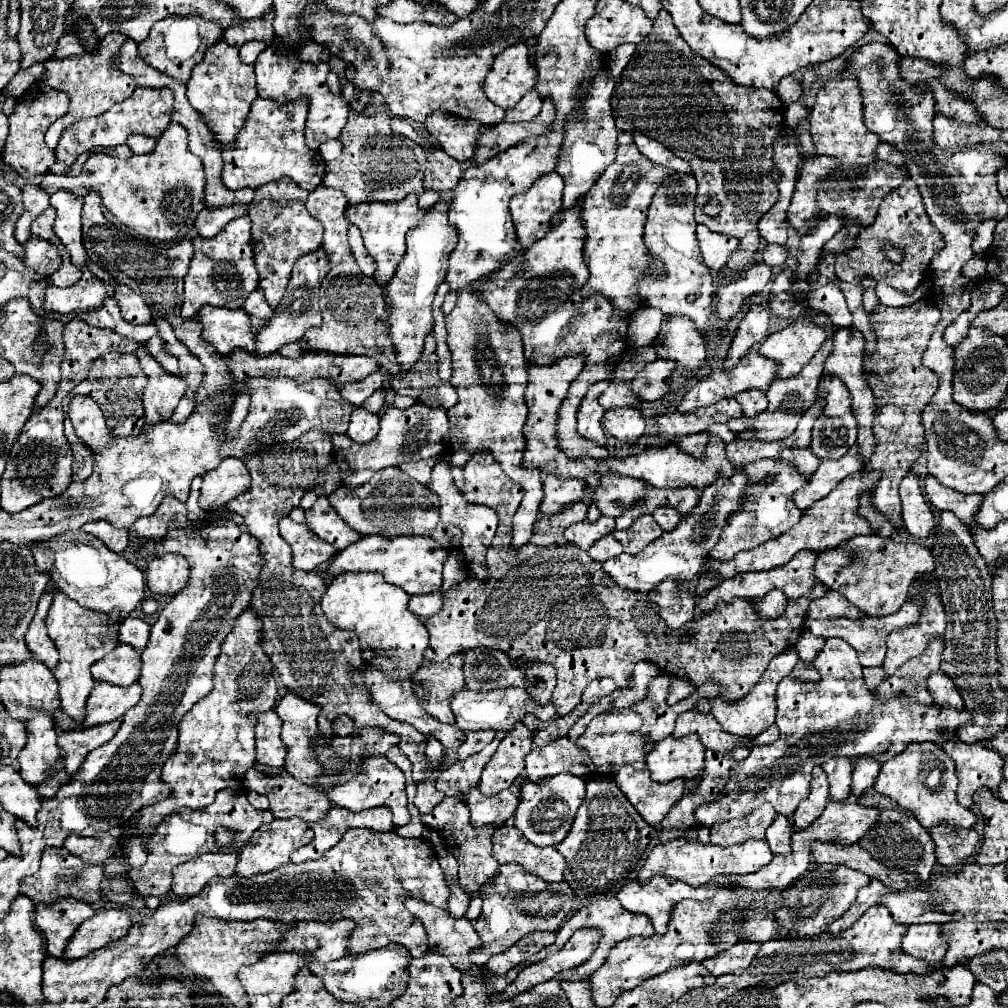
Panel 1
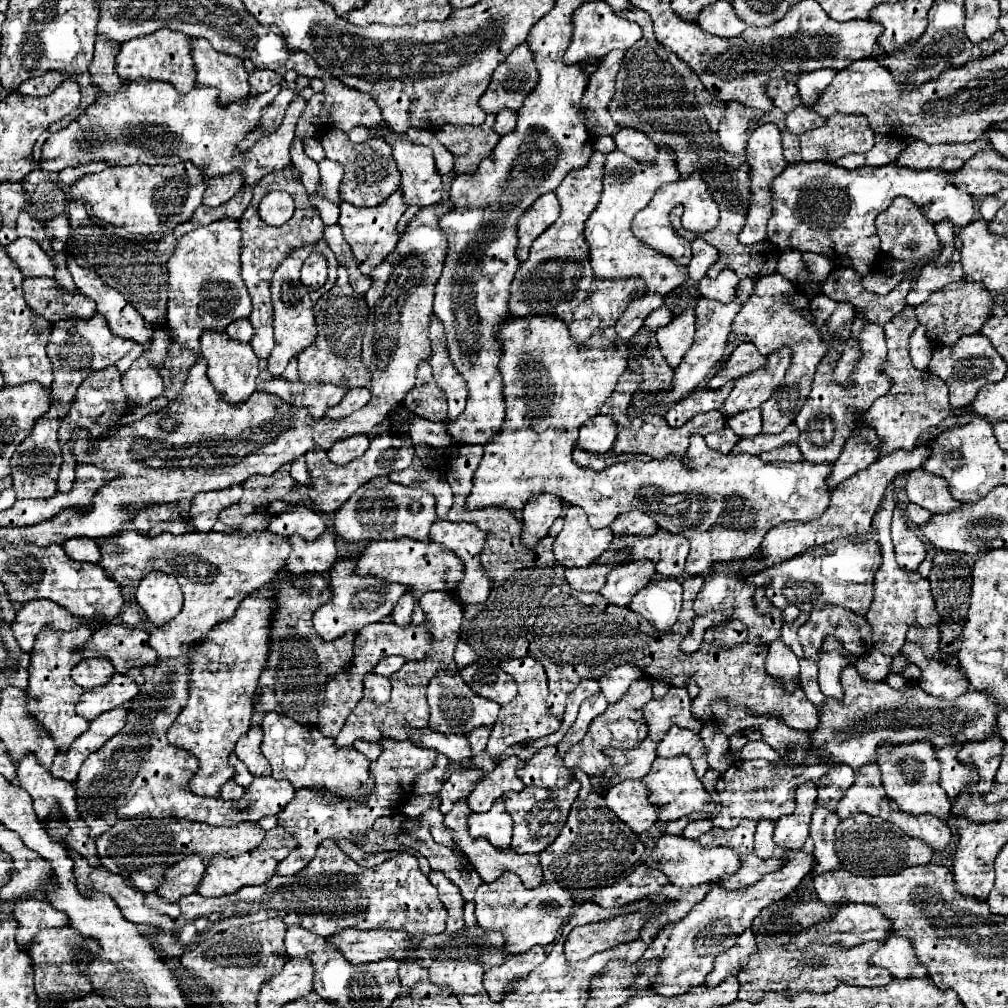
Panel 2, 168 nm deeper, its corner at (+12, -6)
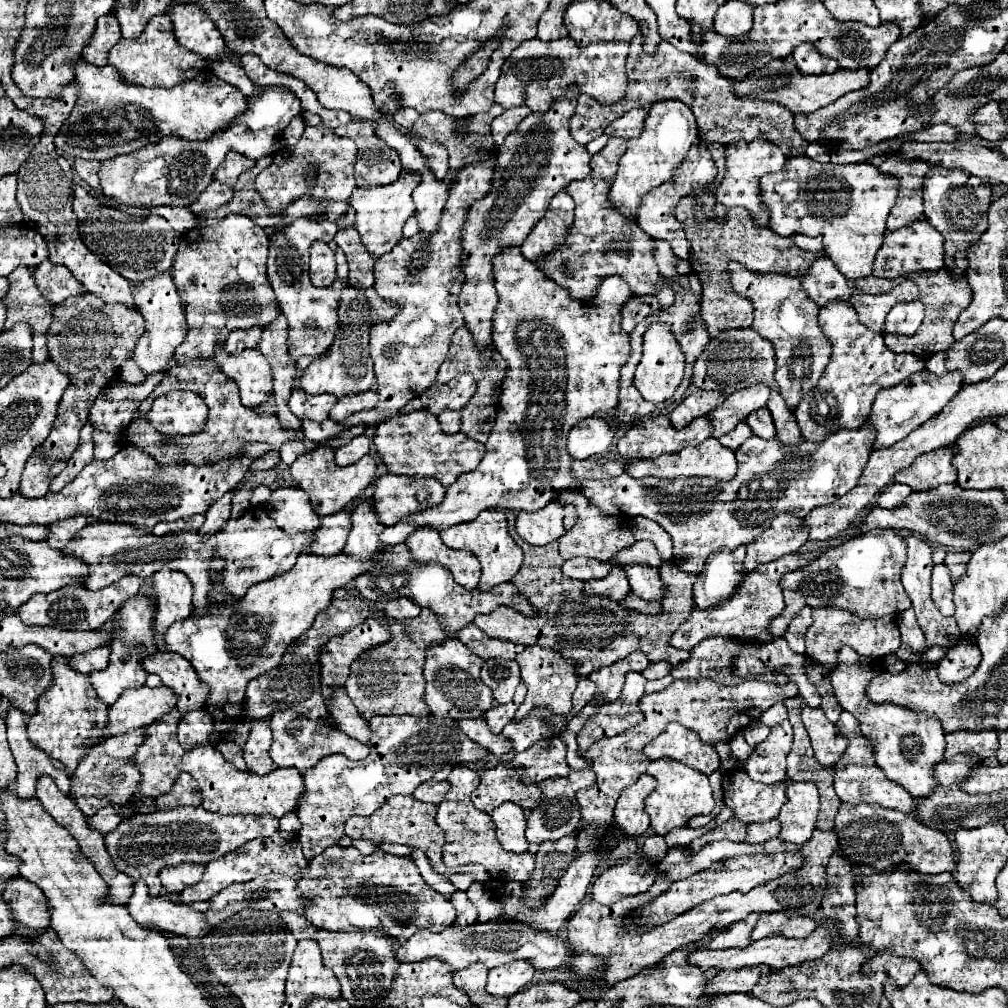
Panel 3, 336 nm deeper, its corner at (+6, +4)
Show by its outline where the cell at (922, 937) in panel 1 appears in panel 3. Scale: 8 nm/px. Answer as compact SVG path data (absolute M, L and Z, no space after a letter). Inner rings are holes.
M885 951L883 955L871 957L863 965L863 973L871 973L871 971L885 971L885 973L889 973L889 979L895 981L895 985L903 987L915 977L915 973L919 971L919 963L915 959L897 957L889 951Z

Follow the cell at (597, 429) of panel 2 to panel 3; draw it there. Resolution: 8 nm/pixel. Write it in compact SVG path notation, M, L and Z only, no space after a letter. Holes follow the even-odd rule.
M587 417L579 421L567 437L567 451L571 459L587 459L593 455L603 455L611 447L615 431L609 427L607 419Z

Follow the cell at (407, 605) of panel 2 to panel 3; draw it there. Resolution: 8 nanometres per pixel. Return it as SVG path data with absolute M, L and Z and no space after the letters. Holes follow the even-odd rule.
M401 597L385 603L385 613L393 619L413 619L421 613L421 607L417 607L411 599Z

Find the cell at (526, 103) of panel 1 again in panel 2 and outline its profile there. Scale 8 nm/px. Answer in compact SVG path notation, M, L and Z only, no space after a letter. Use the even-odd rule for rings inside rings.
M499 111L497 113L497 121L495 121L495 131L501 135L507 135L509 131L513 131L517 123L517 113L515 111Z

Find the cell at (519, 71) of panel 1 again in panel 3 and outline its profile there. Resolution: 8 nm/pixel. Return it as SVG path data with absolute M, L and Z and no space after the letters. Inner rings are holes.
M537 37L523 41L503 63L501 77L495 85L495 103L505 109L527 105L531 111L545 113L575 83L581 93L591 95L601 105L611 105L623 99L627 91L627 47L629 43L599 41L587 45L587 49L579 49L569 37L557 41L541 41Z

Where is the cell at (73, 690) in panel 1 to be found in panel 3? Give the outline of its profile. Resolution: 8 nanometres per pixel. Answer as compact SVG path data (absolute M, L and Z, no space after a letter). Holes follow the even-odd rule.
M55 657L53 687L39 697L39 709L27 723L27 737L37 749L43 749L51 759L61 761L67 769L67 775L71 775L75 773L79 761L87 755L87 749L105 741L109 709L111 705L103 705L103 701L99 701L87 675L73 671L65 657Z

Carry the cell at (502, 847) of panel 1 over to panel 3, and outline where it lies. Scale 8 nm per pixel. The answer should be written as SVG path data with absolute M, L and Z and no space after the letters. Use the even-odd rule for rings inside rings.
M455 765L449 773L447 781L451 783L451 789L447 791L447 797L443 797L441 805L437 807L437 825L445 833L445 845L443 845L443 863L447 867L459 867L467 863L479 863L487 869L487 873L497 881L519 881L525 883L535 867L535 855L531 853L509 853L501 847L501 843L495 837L491 817L479 809L473 807L471 793L479 785L479 775L465 767Z

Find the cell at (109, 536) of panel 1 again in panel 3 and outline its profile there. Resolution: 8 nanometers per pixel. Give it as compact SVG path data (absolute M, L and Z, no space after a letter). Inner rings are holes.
M69 517L63 521L55 521L55 525L49 525L47 543L51 545L51 549L63 549L85 525L87 517Z

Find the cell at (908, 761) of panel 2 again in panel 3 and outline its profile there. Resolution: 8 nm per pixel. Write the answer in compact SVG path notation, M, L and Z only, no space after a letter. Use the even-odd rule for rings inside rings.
M843 647L839 651L839 665L831 671L831 683L835 697L839 705L853 713L859 721L863 737L869 739L873 747L873 757L877 767L883 769L883 773L905 787L913 797L925 797L929 795L937 781L933 779L933 769L937 761L943 761L945 751L945 731L941 727L941 721L937 717L915 713L911 709L891 705L891 703L873 703L865 689L869 681L883 671L883 665L879 659L857 655L851 647Z

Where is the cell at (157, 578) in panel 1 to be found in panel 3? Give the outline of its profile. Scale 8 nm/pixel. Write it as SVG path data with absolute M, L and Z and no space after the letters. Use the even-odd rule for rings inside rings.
M161 569L153 575L153 589L157 599L155 631L165 633L175 621L183 621L193 613L193 585L185 573Z

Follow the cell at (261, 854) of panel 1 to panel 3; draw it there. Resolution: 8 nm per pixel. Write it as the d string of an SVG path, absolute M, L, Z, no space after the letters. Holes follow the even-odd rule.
M279 831L273 837L263 837L263 839L249 841L247 845L241 845L239 849L227 853L225 857L211 861L205 867L203 879L197 885L187 887L187 889L183 889L179 893L179 903L209 901L213 895L217 895L221 889L225 889L225 887L229 887L233 883L247 883L247 881L255 879L257 875L269 875L273 871L289 875L289 877L303 877L307 873L307 865L309 865L309 861L301 853L301 845L297 841L297 835Z

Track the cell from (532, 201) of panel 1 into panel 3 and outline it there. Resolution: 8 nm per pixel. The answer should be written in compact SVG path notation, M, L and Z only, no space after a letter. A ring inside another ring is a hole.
M565 191L557 193L551 199L551 205L545 217L533 227L533 231L521 245L521 253L527 261L535 263L539 257L549 255L555 249L559 249L559 245L563 245L567 231L573 225L573 217L575 217L573 209L575 209L575 203Z

